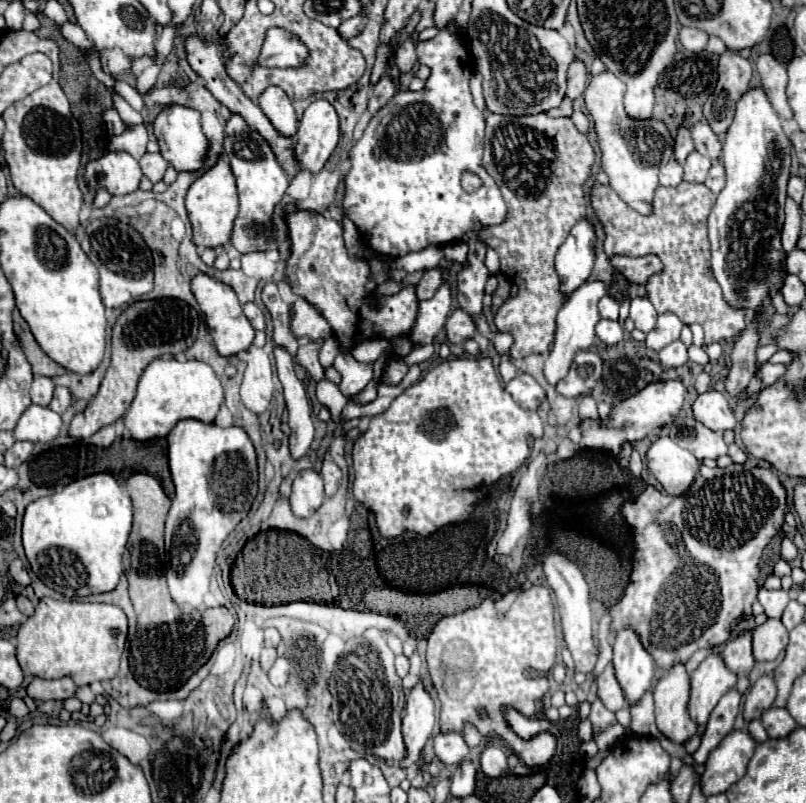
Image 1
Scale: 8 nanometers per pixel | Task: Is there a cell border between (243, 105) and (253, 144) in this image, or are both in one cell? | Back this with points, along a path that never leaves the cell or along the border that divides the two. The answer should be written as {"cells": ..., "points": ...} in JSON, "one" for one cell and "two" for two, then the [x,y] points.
{"cells":"two","points":[[232,113],[241,115],[249,124],[249,127],[257,130],[258,134],[261,134],[262,138],[269,142],[273,153],[281,162],[284,170]]}

